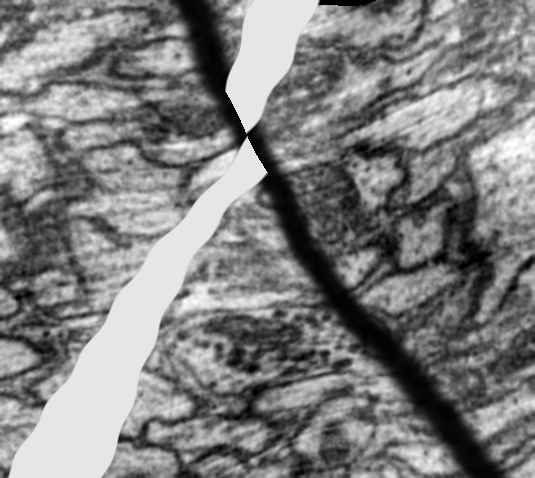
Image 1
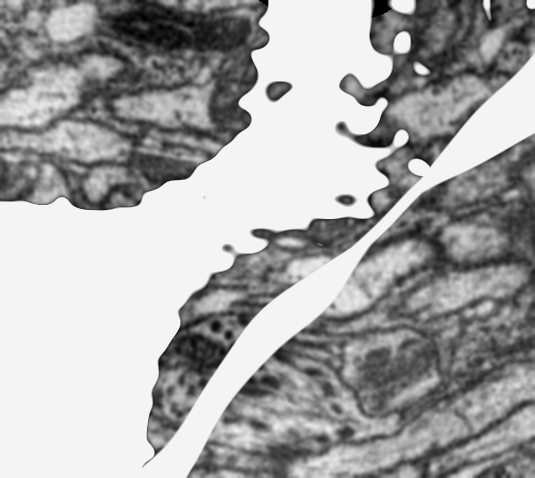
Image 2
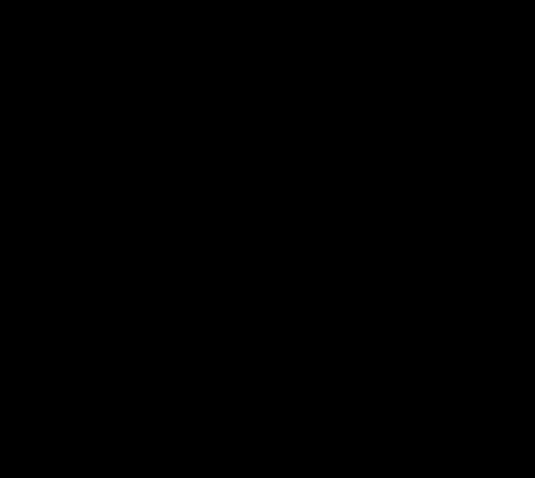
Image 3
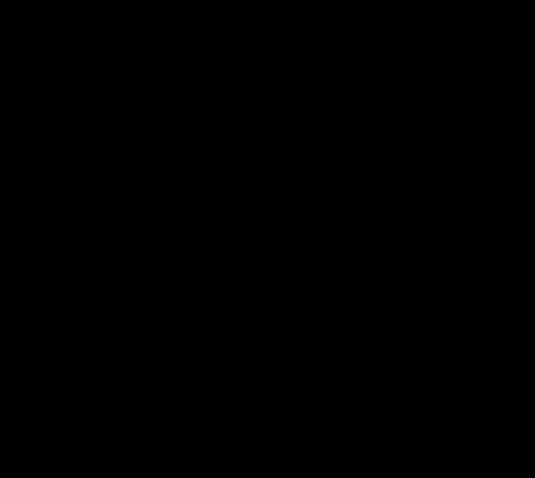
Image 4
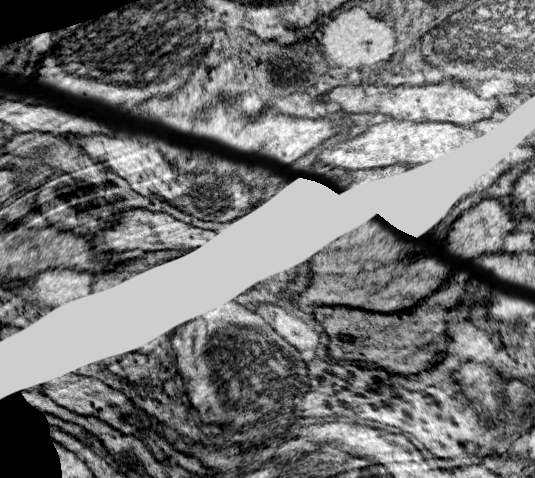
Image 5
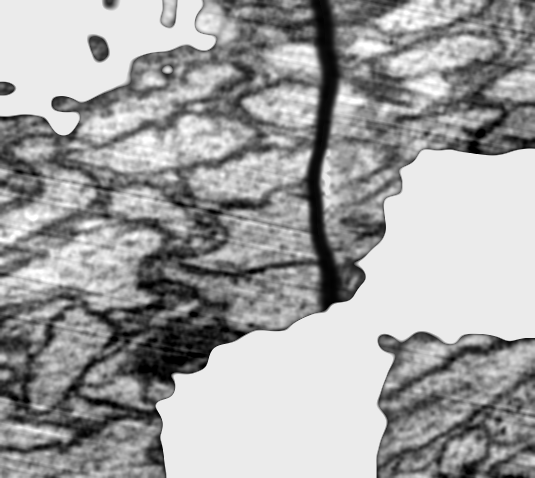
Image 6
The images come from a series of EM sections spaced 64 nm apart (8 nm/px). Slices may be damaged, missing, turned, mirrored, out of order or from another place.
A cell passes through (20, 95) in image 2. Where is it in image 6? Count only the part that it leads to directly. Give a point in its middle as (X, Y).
(129, 114)

